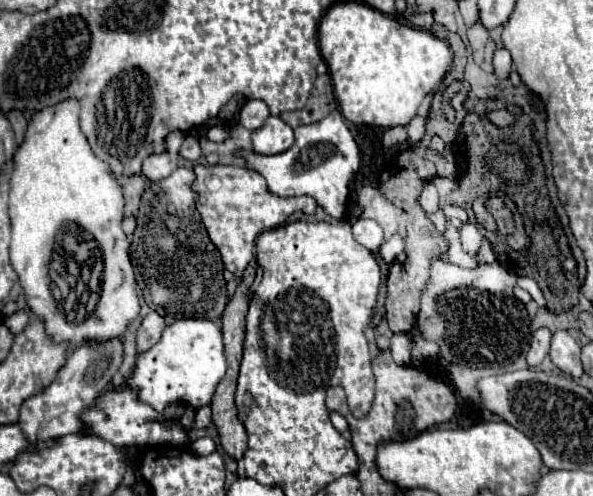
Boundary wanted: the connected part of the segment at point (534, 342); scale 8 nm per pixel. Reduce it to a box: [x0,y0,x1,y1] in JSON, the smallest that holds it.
[526,328,552,366]

